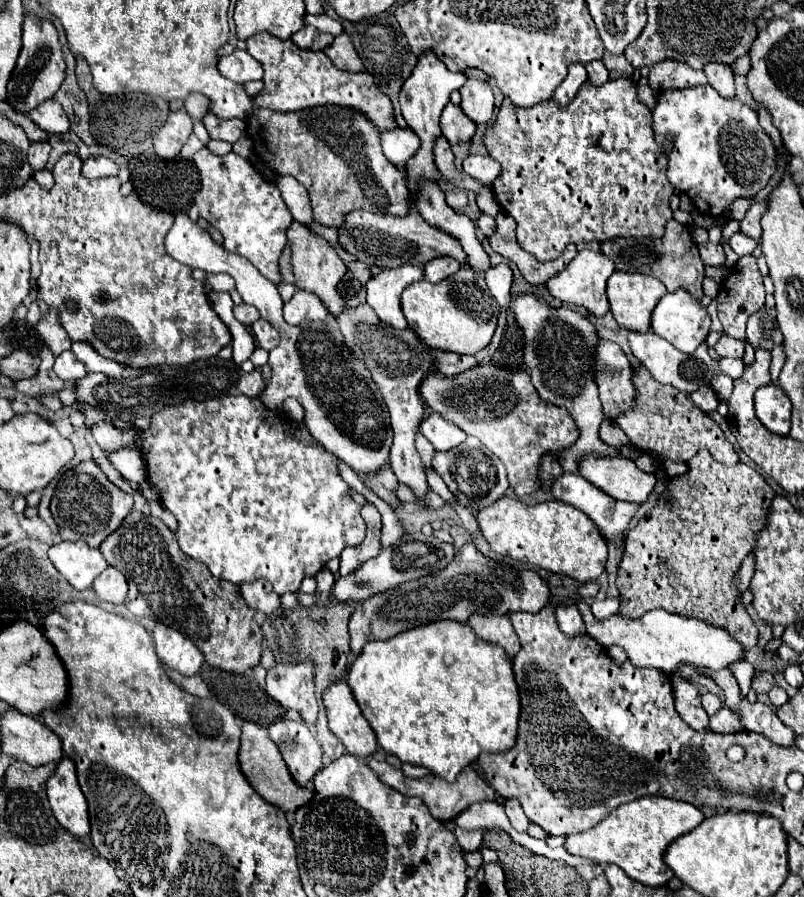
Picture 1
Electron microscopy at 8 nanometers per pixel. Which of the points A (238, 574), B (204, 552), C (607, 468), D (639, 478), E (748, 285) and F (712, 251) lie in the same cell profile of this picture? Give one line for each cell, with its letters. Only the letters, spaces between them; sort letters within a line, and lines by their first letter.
A B
C D
E
F

